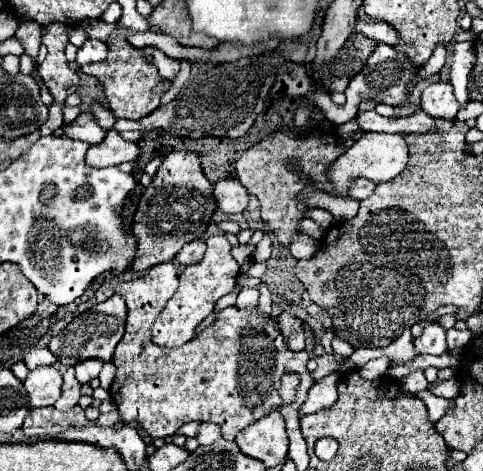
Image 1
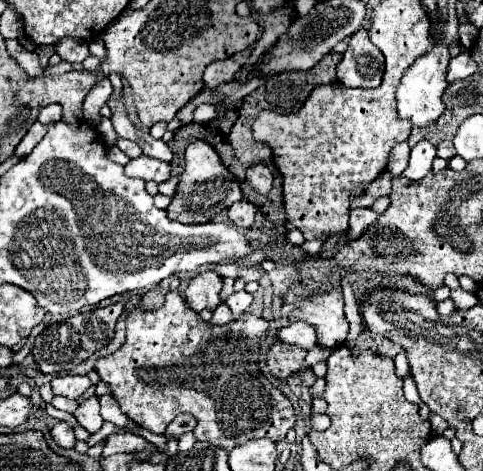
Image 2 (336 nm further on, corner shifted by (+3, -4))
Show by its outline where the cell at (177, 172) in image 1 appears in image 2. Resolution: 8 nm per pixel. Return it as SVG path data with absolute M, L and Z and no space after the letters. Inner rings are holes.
M205 141L191 143L185 151L185 171L181 175L179 189L167 209L167 217L179 223L203 223L211 221L235 201L243 201L237 177L223 165L221 157L211 145L207 145Z

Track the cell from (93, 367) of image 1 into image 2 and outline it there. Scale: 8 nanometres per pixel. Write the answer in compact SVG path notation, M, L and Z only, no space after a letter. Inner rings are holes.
M87 375L53 377L50 384L55 395L69 397L69 399L81 399L85 395L85 391L91 387L91 381Z

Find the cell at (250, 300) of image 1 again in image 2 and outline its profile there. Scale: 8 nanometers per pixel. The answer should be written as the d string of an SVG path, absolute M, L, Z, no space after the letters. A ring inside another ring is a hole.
M235 291L233 295L229 295L229 297L225 299L225 303L227 303L229 309L233 311L231 321L237 321L237 319L241 317L241 313L245 313L245 311L249 309L251 301L253 301L253 295L247 293L247 291Z

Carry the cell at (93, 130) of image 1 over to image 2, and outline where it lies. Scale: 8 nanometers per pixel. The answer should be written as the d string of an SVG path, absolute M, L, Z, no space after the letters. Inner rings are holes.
M119 139L119 141L117 141L117 147L119 147L119 149L121 149L125 155L129 155L131 159L141 155L141 147L139 147L137 143L133 143L133 141L127 141L127 139Z

